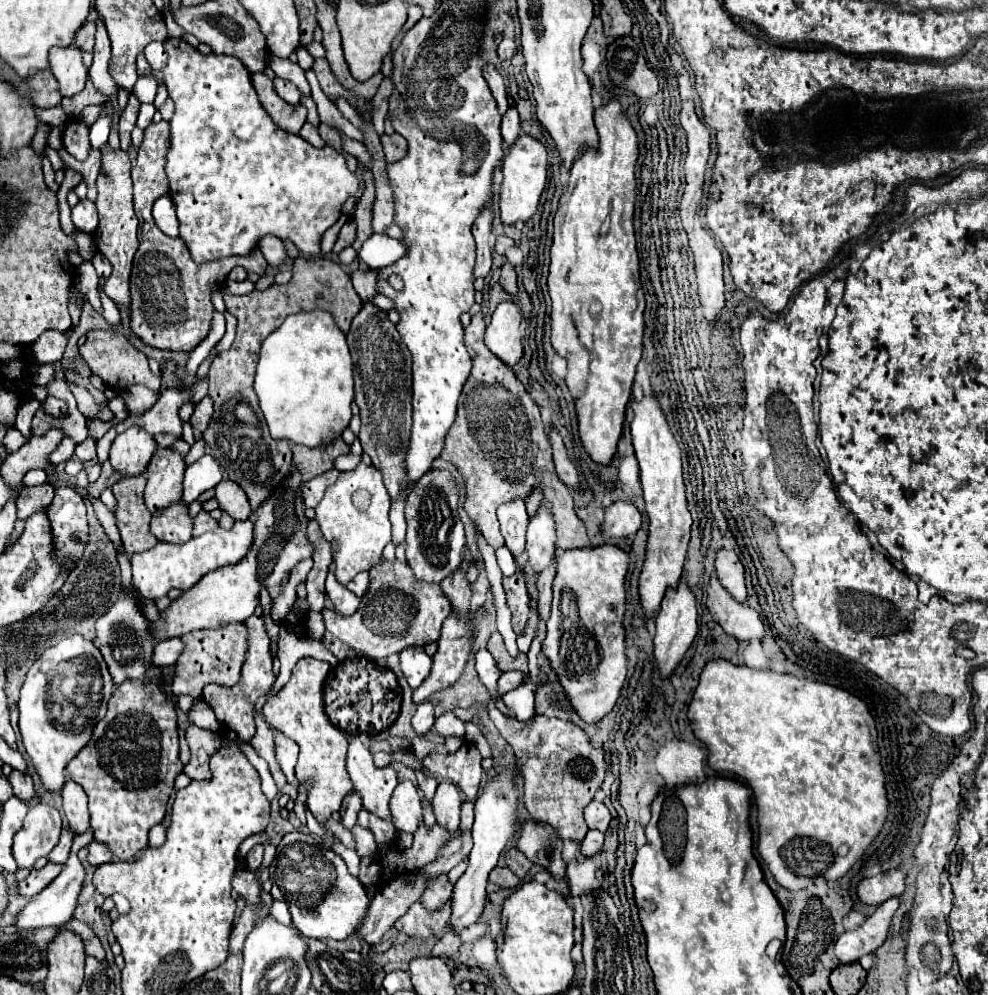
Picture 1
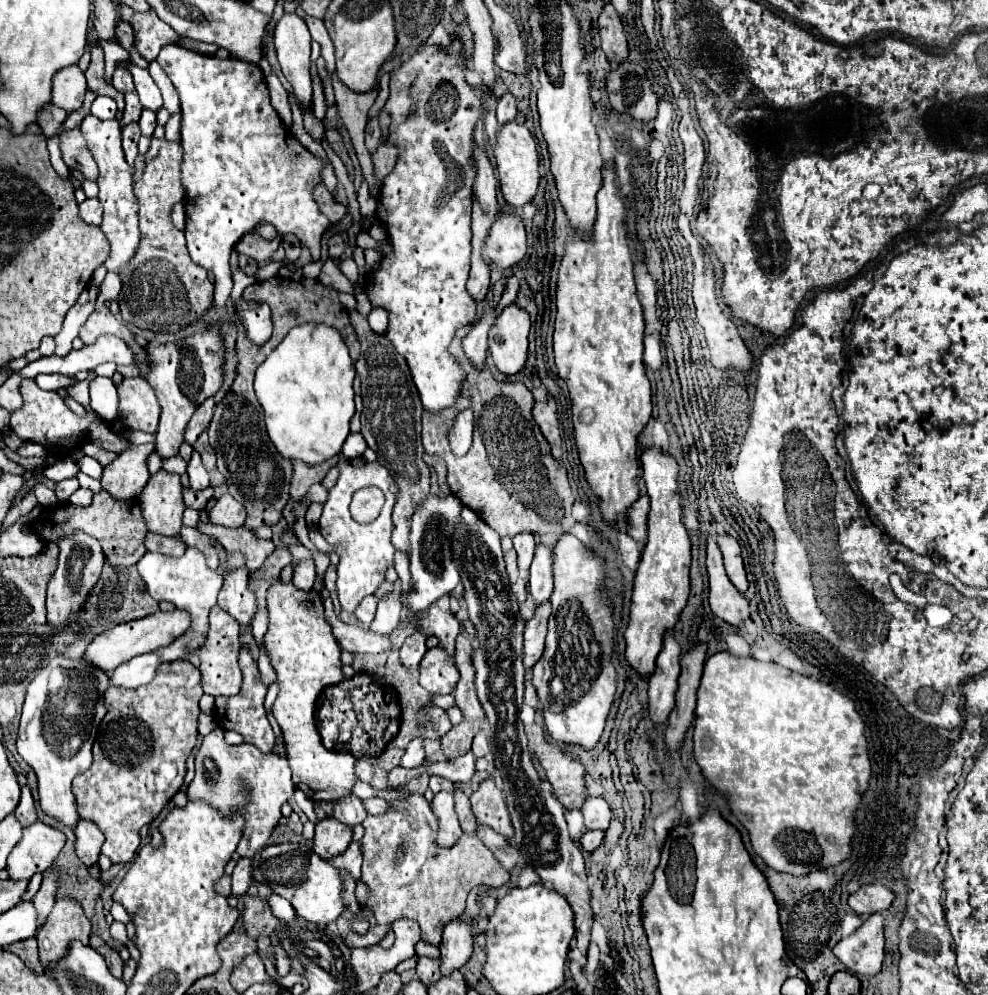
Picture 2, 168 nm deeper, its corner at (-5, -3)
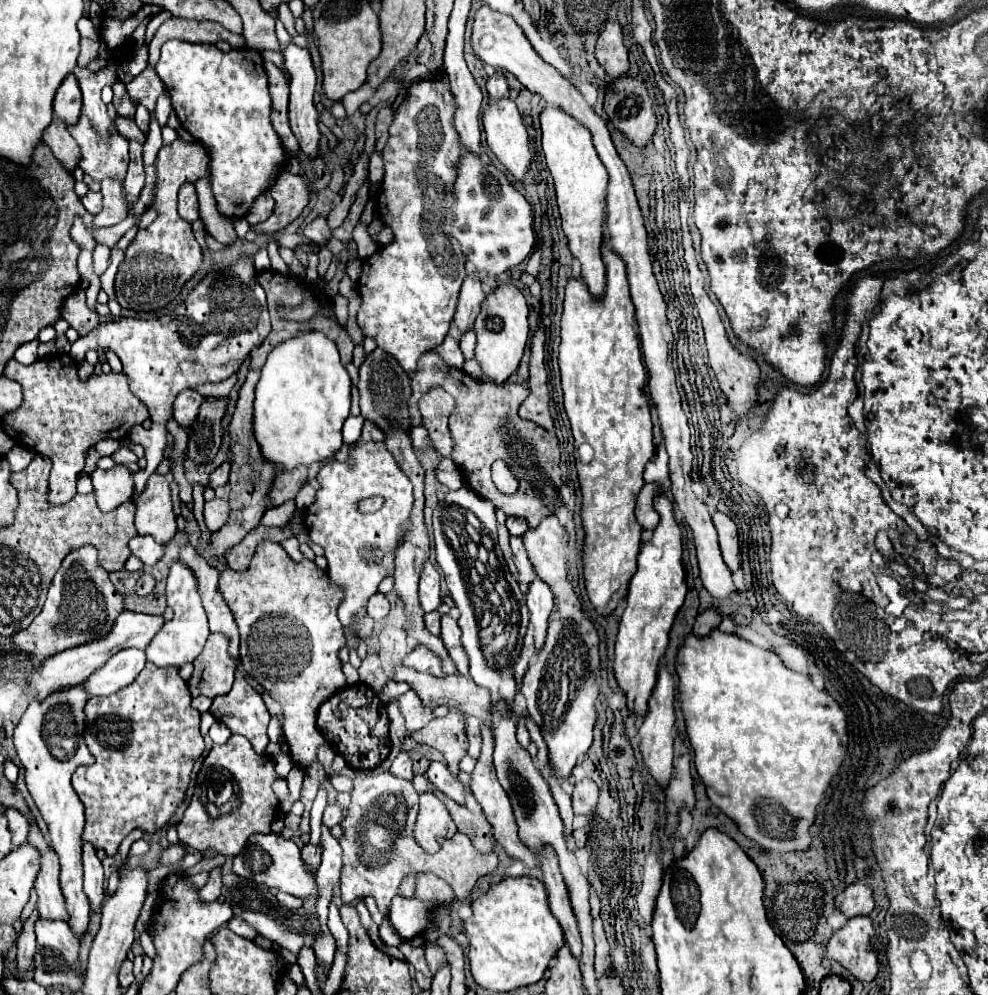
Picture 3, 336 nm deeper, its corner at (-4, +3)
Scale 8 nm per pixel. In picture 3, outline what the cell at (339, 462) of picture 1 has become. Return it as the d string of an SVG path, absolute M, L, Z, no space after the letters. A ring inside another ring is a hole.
M304 486L300 489L295 498L295 504L298 509L308 508L314 501L316 496L316 490L311 486Z

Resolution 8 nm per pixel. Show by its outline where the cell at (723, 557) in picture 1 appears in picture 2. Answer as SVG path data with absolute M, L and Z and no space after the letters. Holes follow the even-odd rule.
M718 536L716 540L718 540L718 546L722 550L724 568L726 568L730 582L736 586L738 592L744 594L748 590L748 580L746 580L746 572L744 572L744 564L742 564L740 544L732 536Z

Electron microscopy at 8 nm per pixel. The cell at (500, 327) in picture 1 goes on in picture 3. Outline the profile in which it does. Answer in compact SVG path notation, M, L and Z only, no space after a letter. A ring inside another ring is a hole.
M503 284L493 288L491 294L485 296L485 302L481 302L481 312L475 320L475 334L477 334L477 346L475 346L475 360L479 362L483 374L497 384L503 384L517 368L529 338L529 326L527 326L527 302L521 294L521 290L513 284Z

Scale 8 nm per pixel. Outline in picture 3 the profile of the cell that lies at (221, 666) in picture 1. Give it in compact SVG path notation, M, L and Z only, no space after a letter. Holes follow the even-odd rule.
M209 634L203 652L193 662L195 670L189 684L191 696L223 696L231 690L235 680L235 662L227 654L227 638L223 634Z

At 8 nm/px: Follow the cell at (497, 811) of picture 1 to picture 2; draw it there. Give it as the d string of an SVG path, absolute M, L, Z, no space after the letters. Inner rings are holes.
M456 918L452 920L452 924L446 924L440 942L442 974L450 974L454 968L460 968L468 962L472 954L474 934L474 918Z

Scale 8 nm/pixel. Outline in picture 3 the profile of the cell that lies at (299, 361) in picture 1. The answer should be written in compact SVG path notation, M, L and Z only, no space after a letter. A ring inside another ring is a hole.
M321 332L299 334L279 344L267 358L261 378L255 388L255 412L253 412L253 434L261 446L263 458L277 464L283 470L295 466L309 466L319 460L327 460L341 448L341 428L349 416L351 406L351 378L339 360L339 350Z

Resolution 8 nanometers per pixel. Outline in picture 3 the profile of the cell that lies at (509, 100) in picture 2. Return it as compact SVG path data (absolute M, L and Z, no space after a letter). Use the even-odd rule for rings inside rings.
M495 72L487 78L487 92L491 98L505 98L509 96L509 88L507 88L507 80L501 72Z

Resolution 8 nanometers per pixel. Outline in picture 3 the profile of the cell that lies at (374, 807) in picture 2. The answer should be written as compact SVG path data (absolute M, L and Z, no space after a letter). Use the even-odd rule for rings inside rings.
M335 774L335 776L331 776L329 780L331 780L331 784L333 784L333 788L335 788L337 792L351 792L351 786L353 786L353 782L351 782L347 776Z

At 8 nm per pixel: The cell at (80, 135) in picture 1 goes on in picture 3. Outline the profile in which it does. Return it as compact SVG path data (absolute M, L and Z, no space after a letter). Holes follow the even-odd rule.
M81 114L77 126L71 126L69 132L81 146L83 160L79 168L83 168L85 174L89 174L93 180L125 178L129 166L129 140L117 134L115 126L113 126L113 134L109 134L109 144L101 142L101 138L93 134L93 124L85 114Z

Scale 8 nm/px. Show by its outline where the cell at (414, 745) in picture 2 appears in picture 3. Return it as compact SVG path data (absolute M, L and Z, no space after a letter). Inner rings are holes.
M399 752L395 762L391 764L391 770L389 770L393 776L397 778L405 778L405 780L413 780L413 772L411 772L411 758L407 756L407 752Z

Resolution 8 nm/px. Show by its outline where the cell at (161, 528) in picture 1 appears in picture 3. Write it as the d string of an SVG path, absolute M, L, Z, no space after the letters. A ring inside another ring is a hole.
M135 536L129 542L129 550L147 566L153 566L163 556L163 546L155 542L151 536Z

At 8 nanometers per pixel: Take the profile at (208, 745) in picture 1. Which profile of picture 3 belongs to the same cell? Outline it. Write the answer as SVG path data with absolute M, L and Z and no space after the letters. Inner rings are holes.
M231 734L225 744L215 744L197 774L191 804L177 824L179 840L201 852L217 850L225 856L239 854L251 834L271 830L271 822L279 810L279 800L271 790L275 778L273 758L257 754L243 736Z

